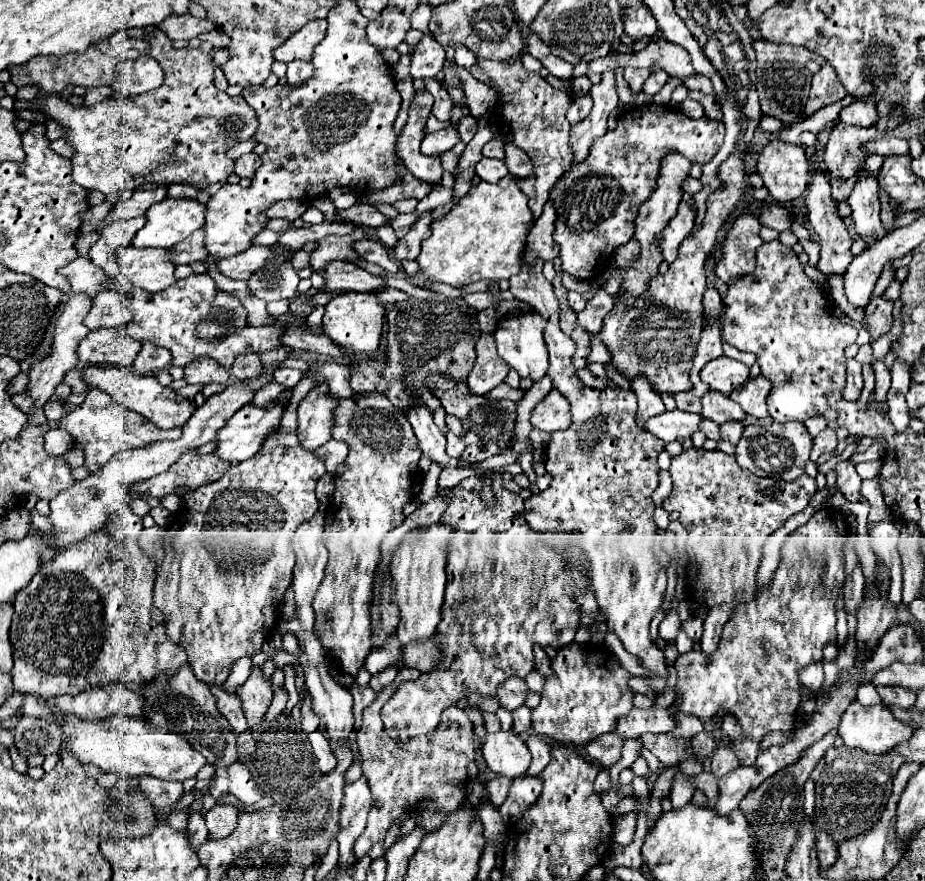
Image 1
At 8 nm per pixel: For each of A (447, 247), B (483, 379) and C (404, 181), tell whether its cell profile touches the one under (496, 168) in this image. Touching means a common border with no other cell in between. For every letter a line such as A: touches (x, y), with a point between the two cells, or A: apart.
A: touches (494, 182)
B: apart
C: apart

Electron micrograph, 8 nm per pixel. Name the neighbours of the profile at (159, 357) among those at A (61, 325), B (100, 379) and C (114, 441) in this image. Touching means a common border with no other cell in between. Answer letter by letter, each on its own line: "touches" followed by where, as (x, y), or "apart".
A: apart
B: touches (140, 374)
C: apart

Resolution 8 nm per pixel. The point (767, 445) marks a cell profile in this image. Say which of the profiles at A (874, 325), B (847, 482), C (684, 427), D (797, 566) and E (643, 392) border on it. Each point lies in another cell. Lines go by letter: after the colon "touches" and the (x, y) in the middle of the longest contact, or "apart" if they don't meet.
A: apart
B: apart
C: apart
D: apart
E: apart

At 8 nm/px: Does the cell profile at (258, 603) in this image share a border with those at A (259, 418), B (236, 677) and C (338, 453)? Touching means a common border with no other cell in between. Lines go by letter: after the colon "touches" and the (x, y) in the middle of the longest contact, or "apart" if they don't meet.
A: touches (260, 446)
B: touches (233, 665)
C: touches (323, 460)

